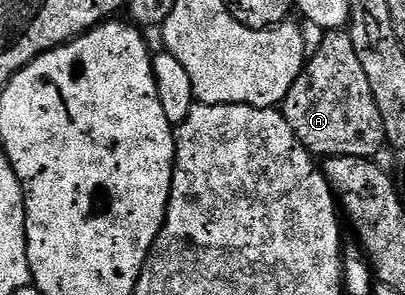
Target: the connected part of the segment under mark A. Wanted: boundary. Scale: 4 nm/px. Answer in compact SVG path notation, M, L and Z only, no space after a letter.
M346 30L327 31L323 35L317 50L309 53L300 78L296 78L292 90L288 90L285 100L280 105L280 111L288 126L292 126L292 134L296 134L298 141L318 158L331 156L374 158L386 144L386 130L380 106L376 104L372 86L368 84L368 74L364 74L364 66L360 66L360 58L356 58L356 46L352 46L352 38Z

